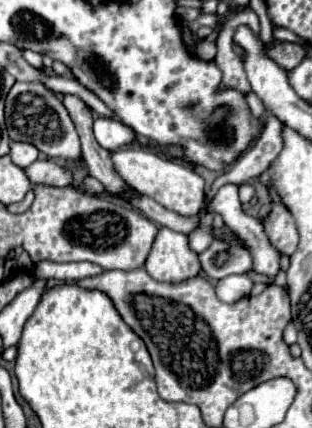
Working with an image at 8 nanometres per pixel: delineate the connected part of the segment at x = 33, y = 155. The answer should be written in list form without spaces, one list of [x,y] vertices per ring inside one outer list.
[[[11,143],[11,159],[17,167],[27,169],[33,161],[37,161],[39,151],[35,147],[31,147],[31,143]]]

